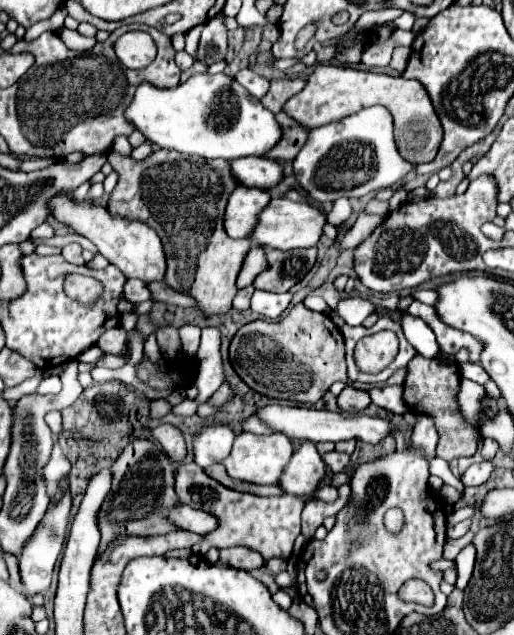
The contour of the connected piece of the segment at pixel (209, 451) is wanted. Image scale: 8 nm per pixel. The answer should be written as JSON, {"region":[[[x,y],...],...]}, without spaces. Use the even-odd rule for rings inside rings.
{"region":[[[203,426],[193,440],[193,460],[203,468],[223,462],[223,458],[231,452],[233,438],[235,434],[229,426]]]}

